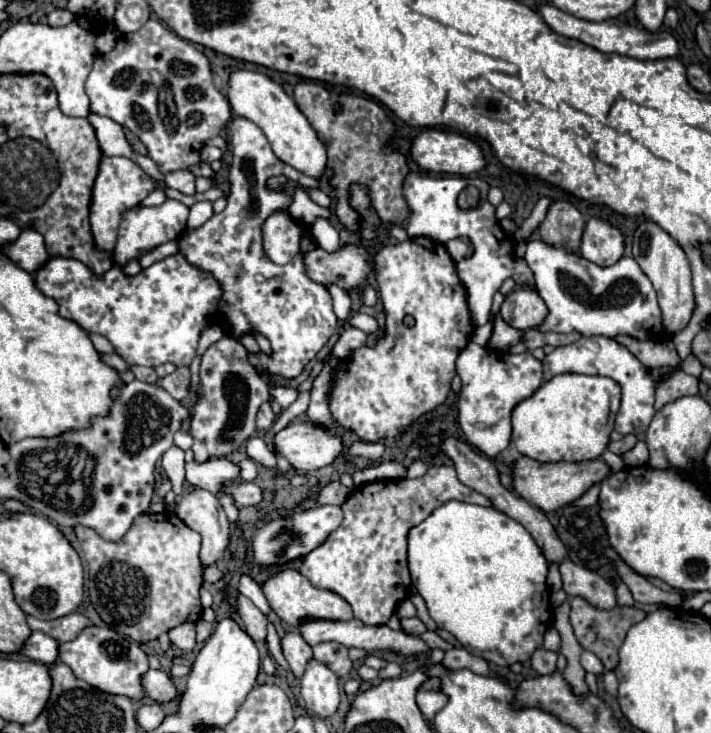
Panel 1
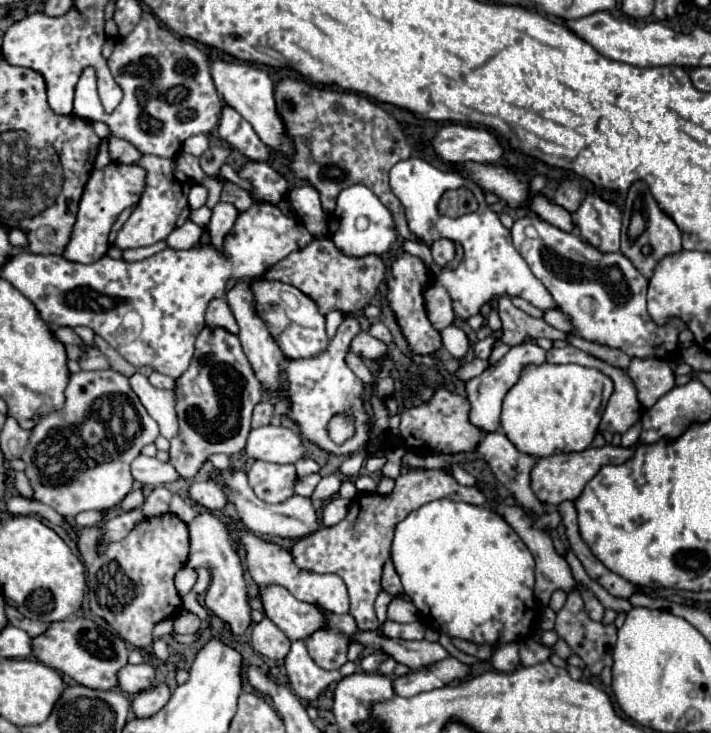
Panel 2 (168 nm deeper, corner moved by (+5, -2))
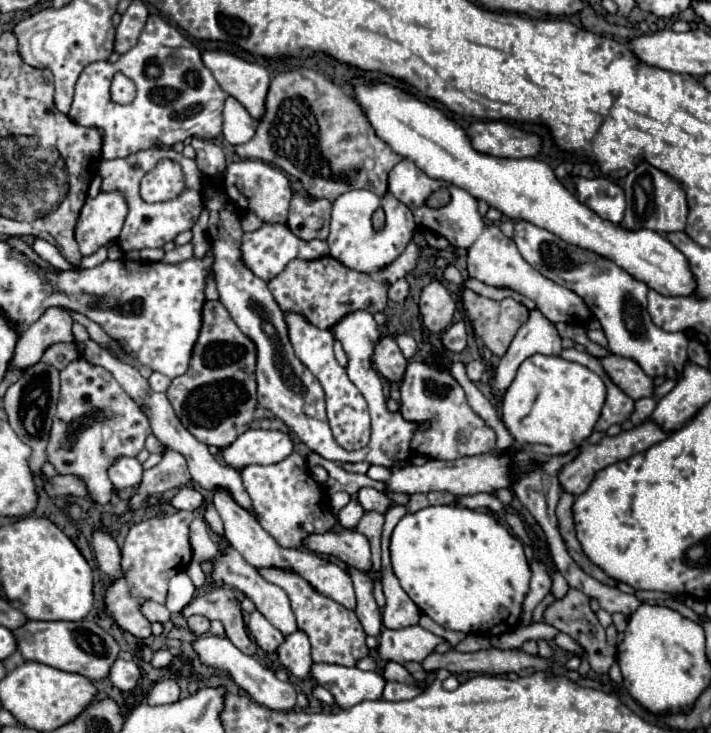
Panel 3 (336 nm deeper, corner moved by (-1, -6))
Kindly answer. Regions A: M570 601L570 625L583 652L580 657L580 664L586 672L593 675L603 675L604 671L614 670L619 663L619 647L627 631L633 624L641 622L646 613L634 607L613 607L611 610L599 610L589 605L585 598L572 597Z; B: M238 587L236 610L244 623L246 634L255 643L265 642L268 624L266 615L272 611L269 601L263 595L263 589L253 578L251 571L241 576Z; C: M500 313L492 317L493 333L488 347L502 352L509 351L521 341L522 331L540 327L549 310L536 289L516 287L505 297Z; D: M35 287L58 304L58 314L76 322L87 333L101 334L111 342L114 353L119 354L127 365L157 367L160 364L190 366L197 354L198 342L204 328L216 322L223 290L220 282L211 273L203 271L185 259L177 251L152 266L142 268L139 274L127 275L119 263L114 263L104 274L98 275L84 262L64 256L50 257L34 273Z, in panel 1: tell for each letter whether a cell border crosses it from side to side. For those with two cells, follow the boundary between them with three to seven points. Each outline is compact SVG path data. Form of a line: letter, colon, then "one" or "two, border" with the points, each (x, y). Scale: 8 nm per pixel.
A: two, border (583, 651), (590, 651), (601, 662), (604, 670)
B: two, border (238, 593), (246, 595), (266, 614)
C: two, border (500, 313), (500, 317), (507, 324), (521, 331)
D: one

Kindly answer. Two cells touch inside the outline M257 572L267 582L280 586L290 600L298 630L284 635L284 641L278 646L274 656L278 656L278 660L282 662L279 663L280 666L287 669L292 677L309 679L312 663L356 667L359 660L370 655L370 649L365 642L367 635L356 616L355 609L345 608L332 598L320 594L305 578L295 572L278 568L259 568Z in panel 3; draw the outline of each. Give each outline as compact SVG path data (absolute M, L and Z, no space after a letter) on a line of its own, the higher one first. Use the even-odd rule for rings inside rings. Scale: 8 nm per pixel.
M259 568L257 572L267 582L280 586L286 592L298 630L305 632L310 641L313 663L323 662L356 667L359 660L370 655L370 649L365 642L367 635L356 616L355 609L345 608L332 598L320 594L305 578L295 572L278 568Z
M296 630L292 634L284 635L284 641L276 649L274 656L278 656L280 666L289 671L291 676L299 679L310 678L310 667L313 660L311 658L311 644L302 630Z

